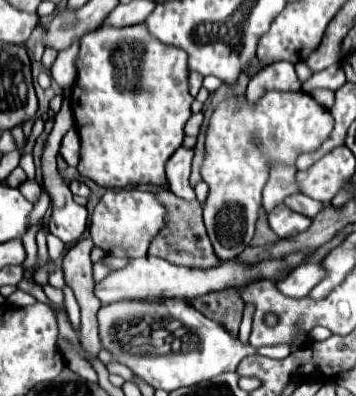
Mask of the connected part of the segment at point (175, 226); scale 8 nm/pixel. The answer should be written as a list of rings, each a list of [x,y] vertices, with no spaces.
[[[159,190],[159,200],[169,208],[169,218],[167,218],[167,226],[157,234],[157,238],[153,238],[149,248],[161,248],[167,250],[167,262],[171,264],[179,264],[179,266],[187,266],[187,268],[213,268],[219,266],[221,260],[217,258],[209,236],[205,232],[205,224],[203,224],[203,216],[201,216],[201,204],[197,200],[187,202],[177,198],[171,190]]]

